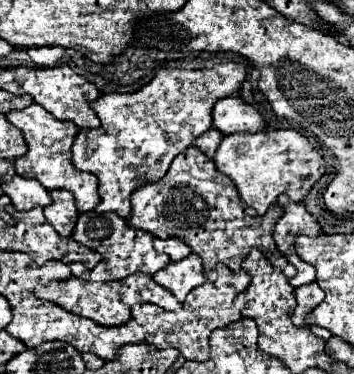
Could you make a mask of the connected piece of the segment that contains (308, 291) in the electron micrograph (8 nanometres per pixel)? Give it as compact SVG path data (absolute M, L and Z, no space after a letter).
M310 282L310 284L298 286L298 288L294 290L294 296L296 296L298 306L294 308L292 322L294 322L296 326L304 326L304 316L306 316L308 312L312 312L312 310L324 300L324 290L322 290L316 282Z

